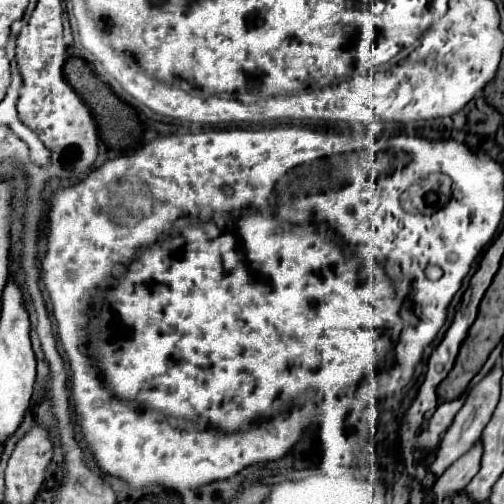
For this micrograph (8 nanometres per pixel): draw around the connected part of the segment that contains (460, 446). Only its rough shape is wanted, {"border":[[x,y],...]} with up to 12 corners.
{"border":[[502,365],[468,391],[440,439],[442,475],[480,439],[500,399]]}

